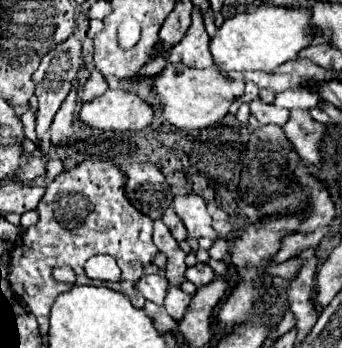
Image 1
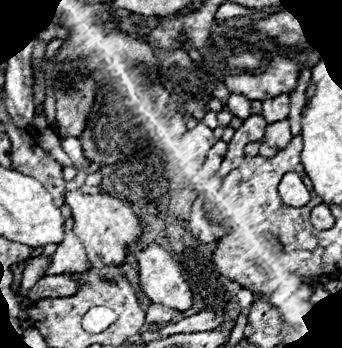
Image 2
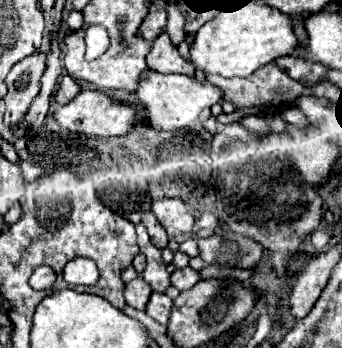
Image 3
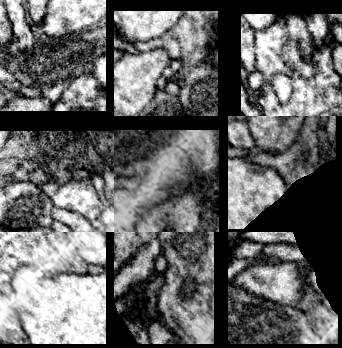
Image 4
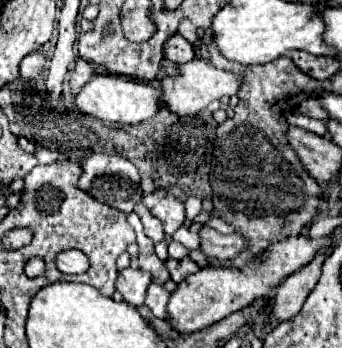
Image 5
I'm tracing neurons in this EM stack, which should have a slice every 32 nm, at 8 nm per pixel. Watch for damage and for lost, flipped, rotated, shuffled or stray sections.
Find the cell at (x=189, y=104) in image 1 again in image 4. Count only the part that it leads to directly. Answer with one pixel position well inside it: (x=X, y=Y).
(x=130, y=86)

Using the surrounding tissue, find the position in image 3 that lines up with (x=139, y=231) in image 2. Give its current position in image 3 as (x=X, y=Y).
(x=143, y=126)

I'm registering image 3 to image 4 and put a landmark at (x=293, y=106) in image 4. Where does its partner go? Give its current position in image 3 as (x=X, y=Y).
(x=94, y=66)

